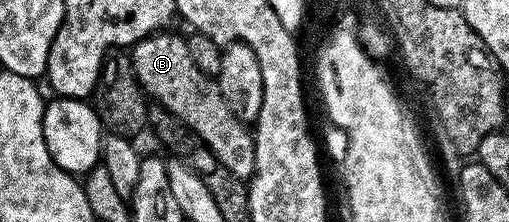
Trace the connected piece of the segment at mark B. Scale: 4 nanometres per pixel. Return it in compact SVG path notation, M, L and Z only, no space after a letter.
M173 32L152 33L132 46L133 70L145 90L146 98L171 111L171 115L195 131L199 140L205 142L205 146L217 156L223 167L227 167L227 171L231 171L231 175L242 179L252 177L255 171L255 143L250 126L240 121L231 107L227 107L227 99L223 99L216 80L195 67L188 40Z

